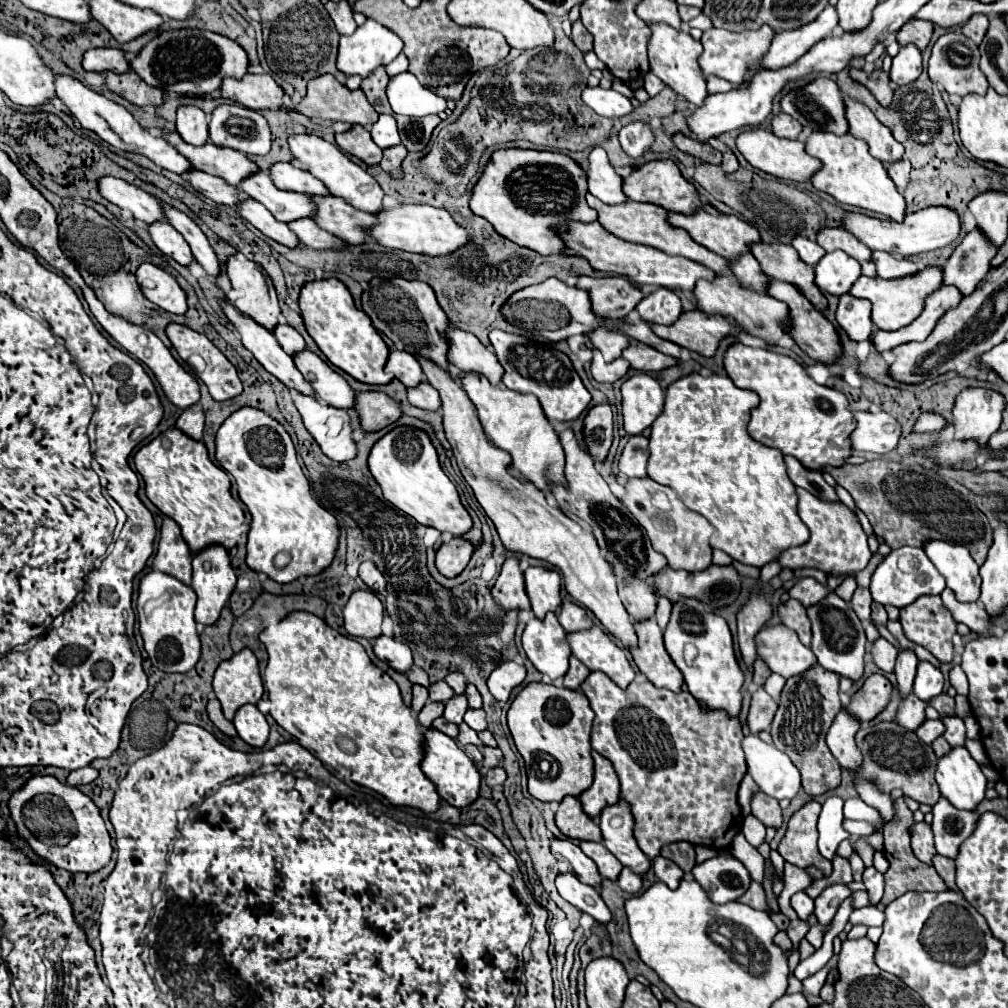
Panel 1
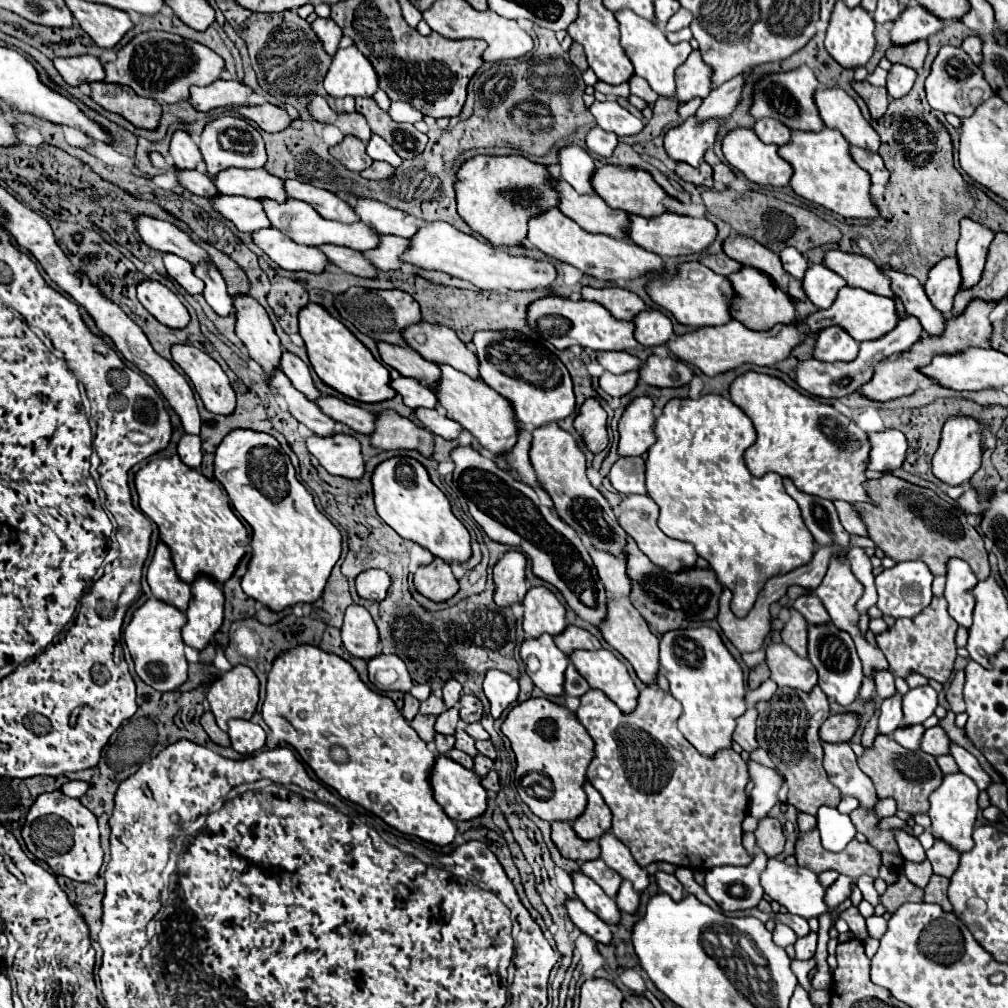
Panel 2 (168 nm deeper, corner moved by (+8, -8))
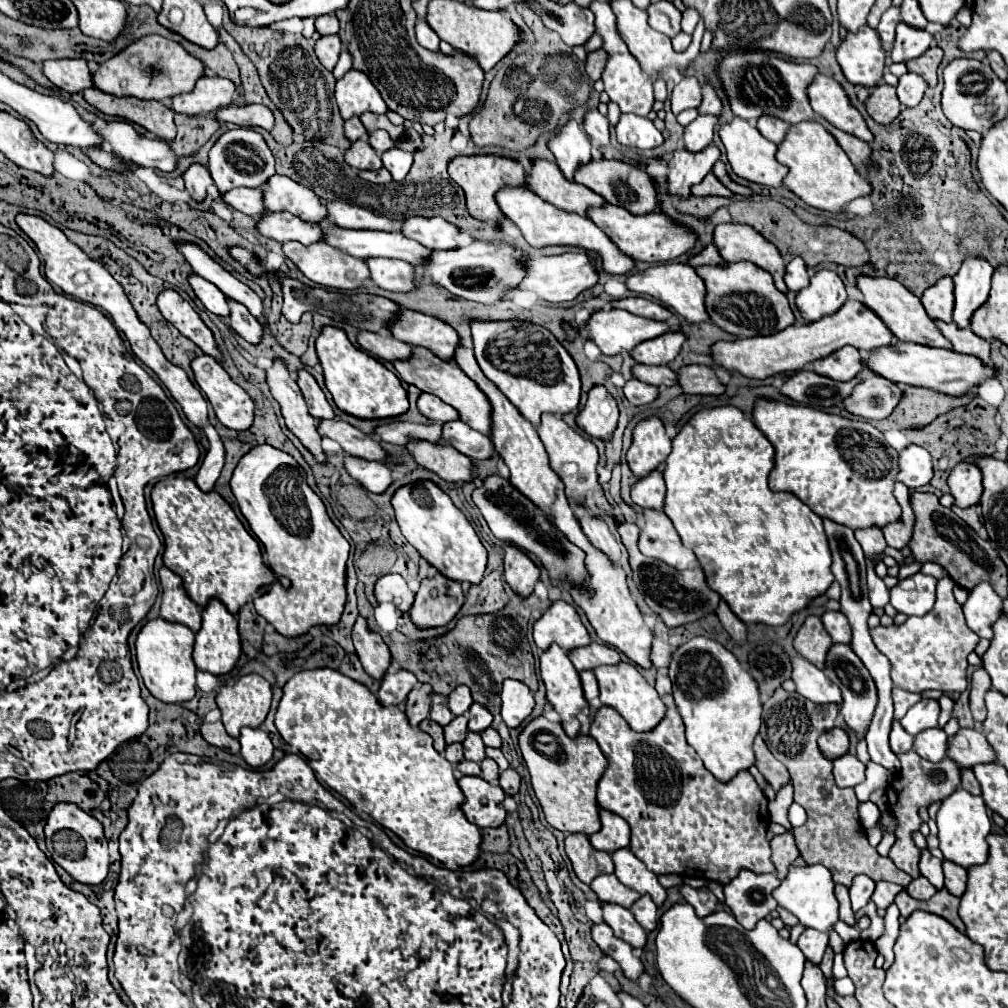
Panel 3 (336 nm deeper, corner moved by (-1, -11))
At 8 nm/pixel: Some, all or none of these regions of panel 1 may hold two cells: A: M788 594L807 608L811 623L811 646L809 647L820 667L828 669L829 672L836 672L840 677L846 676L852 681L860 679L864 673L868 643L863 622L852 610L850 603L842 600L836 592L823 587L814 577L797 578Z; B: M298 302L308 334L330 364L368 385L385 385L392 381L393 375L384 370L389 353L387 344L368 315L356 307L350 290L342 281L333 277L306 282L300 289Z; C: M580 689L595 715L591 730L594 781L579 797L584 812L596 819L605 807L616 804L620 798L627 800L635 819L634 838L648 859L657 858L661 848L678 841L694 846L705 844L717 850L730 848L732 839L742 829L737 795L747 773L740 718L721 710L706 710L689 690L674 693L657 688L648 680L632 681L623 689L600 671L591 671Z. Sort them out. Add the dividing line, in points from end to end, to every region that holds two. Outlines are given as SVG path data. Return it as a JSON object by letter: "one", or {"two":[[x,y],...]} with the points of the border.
{"A":{"two":[[829,591],[823,598],[807,609]]},"B":"one","C":{"two":[[593,751],[598,751],[610,762],[619,781],[621,797]]}}

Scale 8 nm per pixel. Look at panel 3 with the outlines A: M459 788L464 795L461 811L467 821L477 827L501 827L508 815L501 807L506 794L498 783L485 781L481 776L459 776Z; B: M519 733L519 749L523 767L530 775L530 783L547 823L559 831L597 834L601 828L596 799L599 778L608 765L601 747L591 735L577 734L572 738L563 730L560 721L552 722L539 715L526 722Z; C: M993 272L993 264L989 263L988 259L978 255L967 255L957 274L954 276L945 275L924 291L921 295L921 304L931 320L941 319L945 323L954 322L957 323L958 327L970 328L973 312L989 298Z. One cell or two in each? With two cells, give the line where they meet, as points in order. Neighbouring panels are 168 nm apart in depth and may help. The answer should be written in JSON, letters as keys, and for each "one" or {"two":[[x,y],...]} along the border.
{"A":"one","B":"one","C":{"two":[[953,276],[953,299],[953,321]]}}

